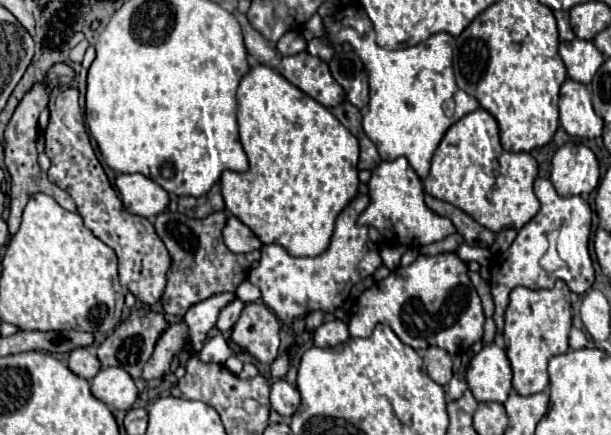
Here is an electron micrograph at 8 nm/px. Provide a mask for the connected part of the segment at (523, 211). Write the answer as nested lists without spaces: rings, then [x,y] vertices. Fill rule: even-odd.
[[[476,109],[462,117],[458,123],[454,123],[444,139],[440,141],[434,159],[432,159],[432,169],[430,175],[424,181],[424,189],[428,195],[448,201],[468,213],[472,219],[476,219],[482,227],[498,233],[502,229],[514,227],[522,229],[538,211],[540,211],[540,201],[534,195],[534,181],[538,177],[538,163],[530,153],[508,153],[500,147],[500,133],[498,133],[498,123],[496,119],[486,111],[486,109]]]

